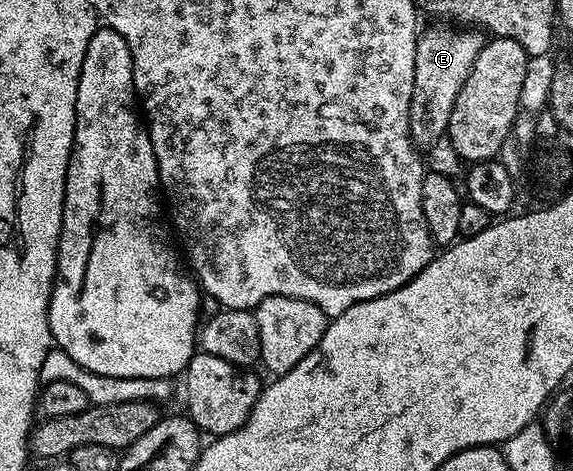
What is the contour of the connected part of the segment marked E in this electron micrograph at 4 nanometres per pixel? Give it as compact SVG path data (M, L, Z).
M444 23L437 25L440 25L437 29L425 33L423 30L416 39L410 135L417 147L429 147L447 134L454 99L458 99L458 91L462 91L462 83L466 83L466 75L470 75L470 67L474 67L474 59L478 59L478 51L482 51L486 40L480 31L457 31Z

